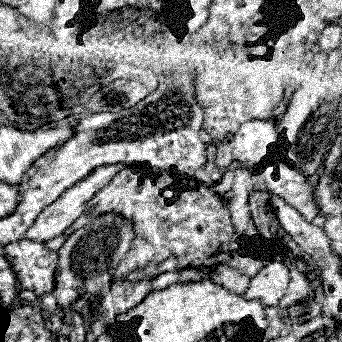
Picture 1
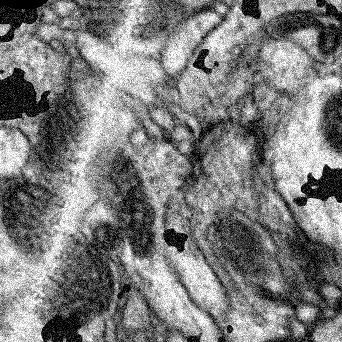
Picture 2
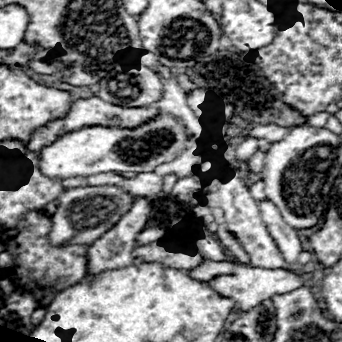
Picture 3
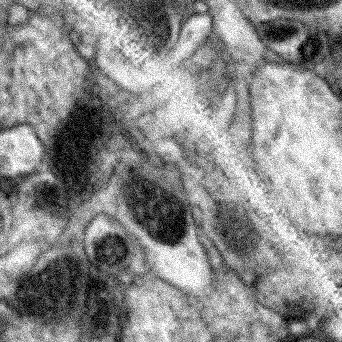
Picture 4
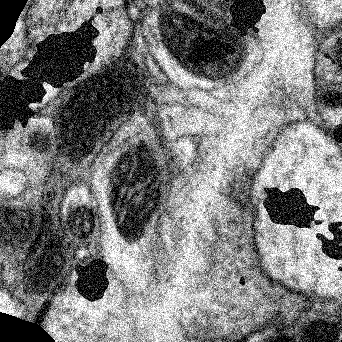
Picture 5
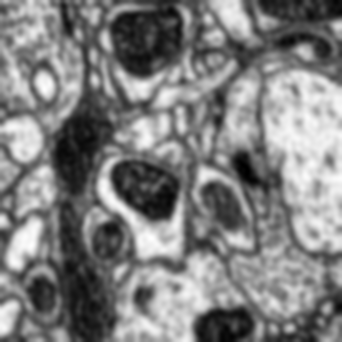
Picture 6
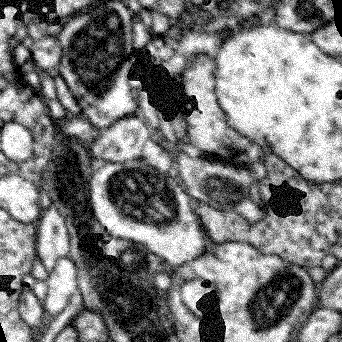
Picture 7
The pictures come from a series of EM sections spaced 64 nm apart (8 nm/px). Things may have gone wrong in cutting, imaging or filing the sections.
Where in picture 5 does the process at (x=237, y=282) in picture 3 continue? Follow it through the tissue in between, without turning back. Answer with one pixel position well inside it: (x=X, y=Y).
(x=298, y=73)

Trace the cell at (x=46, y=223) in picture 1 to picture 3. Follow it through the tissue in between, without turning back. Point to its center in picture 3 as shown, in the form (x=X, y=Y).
(x=87, y=152)

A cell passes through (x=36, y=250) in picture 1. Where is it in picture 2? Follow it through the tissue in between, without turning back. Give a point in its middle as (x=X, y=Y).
(x=254, y=320)

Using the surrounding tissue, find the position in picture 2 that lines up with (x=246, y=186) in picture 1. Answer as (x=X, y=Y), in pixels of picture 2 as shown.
(x=190, y=95)

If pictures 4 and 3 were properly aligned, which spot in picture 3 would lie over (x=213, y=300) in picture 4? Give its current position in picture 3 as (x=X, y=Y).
(x=40, y=168)

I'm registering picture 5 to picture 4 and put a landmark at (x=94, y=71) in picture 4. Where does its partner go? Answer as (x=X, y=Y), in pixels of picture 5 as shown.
(x=136, y=34)

